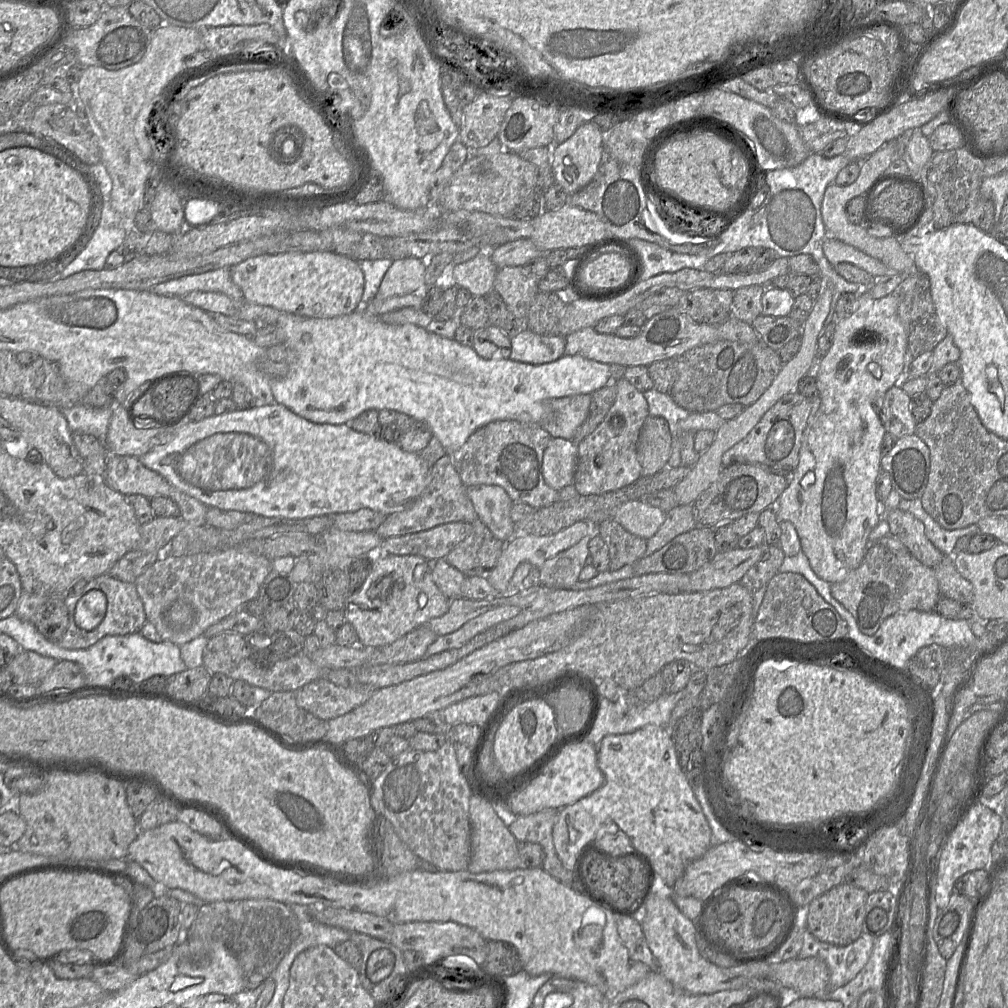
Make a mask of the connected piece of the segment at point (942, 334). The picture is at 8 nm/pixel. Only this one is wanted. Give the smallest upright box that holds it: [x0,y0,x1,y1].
[893,271,948,370]

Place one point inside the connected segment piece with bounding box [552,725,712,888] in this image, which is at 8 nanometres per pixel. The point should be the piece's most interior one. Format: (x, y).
(646, 794)

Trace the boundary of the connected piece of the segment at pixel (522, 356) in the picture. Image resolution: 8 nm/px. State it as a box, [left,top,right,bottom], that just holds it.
[511,330,565,365]

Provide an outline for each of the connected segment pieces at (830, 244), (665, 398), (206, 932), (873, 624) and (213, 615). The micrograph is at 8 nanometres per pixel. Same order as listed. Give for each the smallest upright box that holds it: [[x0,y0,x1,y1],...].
[[823,238,897,276],[643,388,691,450],[187,899,299,990],[831,543,941,636],[134,546,272,646]]

